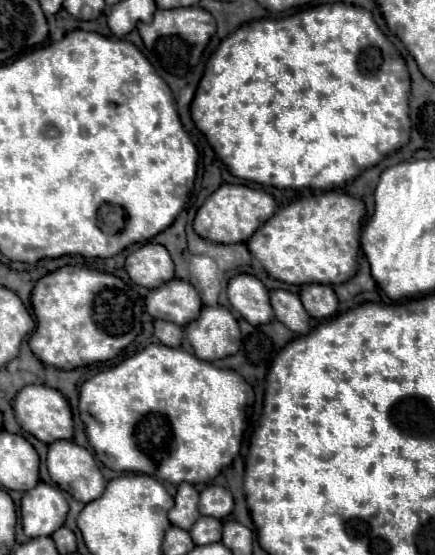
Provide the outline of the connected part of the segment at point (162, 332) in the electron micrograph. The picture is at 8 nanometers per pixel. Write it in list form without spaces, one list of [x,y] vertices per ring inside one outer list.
[[[154,322],[154,336],[170,348],[178,348],[184,338],[184,330],[180,326],[174,326],[172,322]]]

